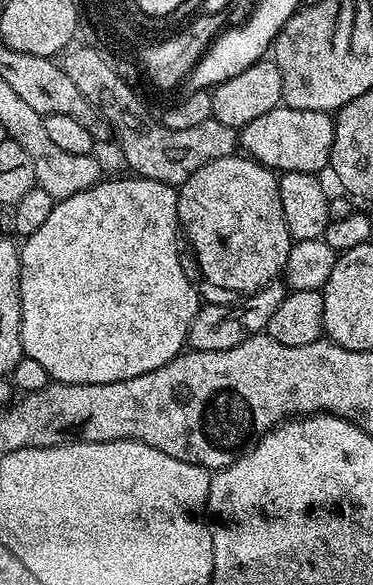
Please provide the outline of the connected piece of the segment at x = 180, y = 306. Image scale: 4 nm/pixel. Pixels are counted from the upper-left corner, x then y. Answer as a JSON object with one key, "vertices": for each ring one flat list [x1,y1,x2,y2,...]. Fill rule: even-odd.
{"vertices":[[133,174,127,177,127,180,103,178,88,190,80,190,80,194,72,194,57,201,52,214,48,214,47,220,44,221,44,226,40,226,36,234,25,237,21,245,22,350,25,355,36,358,36,362,40,362,44,370,48,370,51,381,60,384,120,382,136,378,140,374,148,374,148,370,164,366,187,347,186,335,192,326,192,318,196,318,200,307,200,292,199,289,198,292,194,289,193,282,186,277,186,272,182,269,182,256,178,253,178,236,180,240,178,193,172,184,143,180]]}

